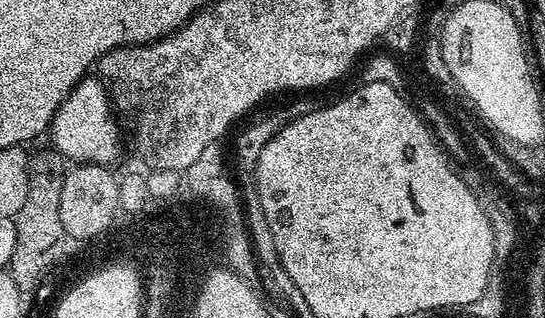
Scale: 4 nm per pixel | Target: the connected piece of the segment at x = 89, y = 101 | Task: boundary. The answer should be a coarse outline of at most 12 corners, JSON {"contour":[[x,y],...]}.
{"contour":[[79,81],[48,128],[75,163],[114,165],[120,123],[106,85]]}

